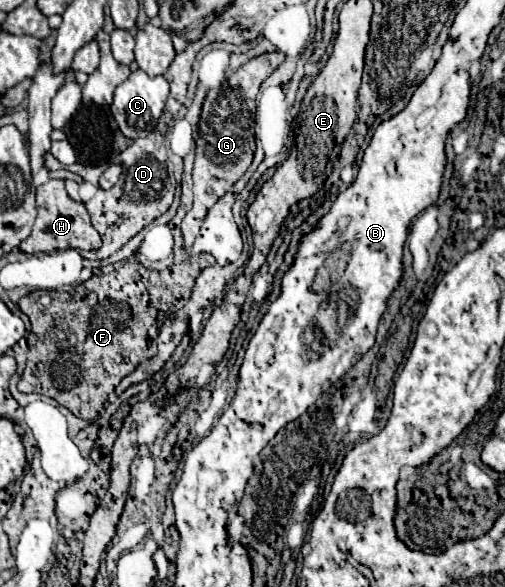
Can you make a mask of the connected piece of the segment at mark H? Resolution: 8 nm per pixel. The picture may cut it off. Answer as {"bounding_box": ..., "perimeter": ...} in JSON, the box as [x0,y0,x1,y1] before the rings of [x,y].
{"bounding_box":[21,180,101,254],"perimeter":[[[49,180],[47,184],[37,188],[37,220],[33,232],[27,240],[21,242],[21,250],[25,254],[39,254],[51,252],[57,248],[83,248],[93,250],[101,246],[101,238],[93,228],[89,214],[81,202],[73,202],[65,192],[63,180]]]}

